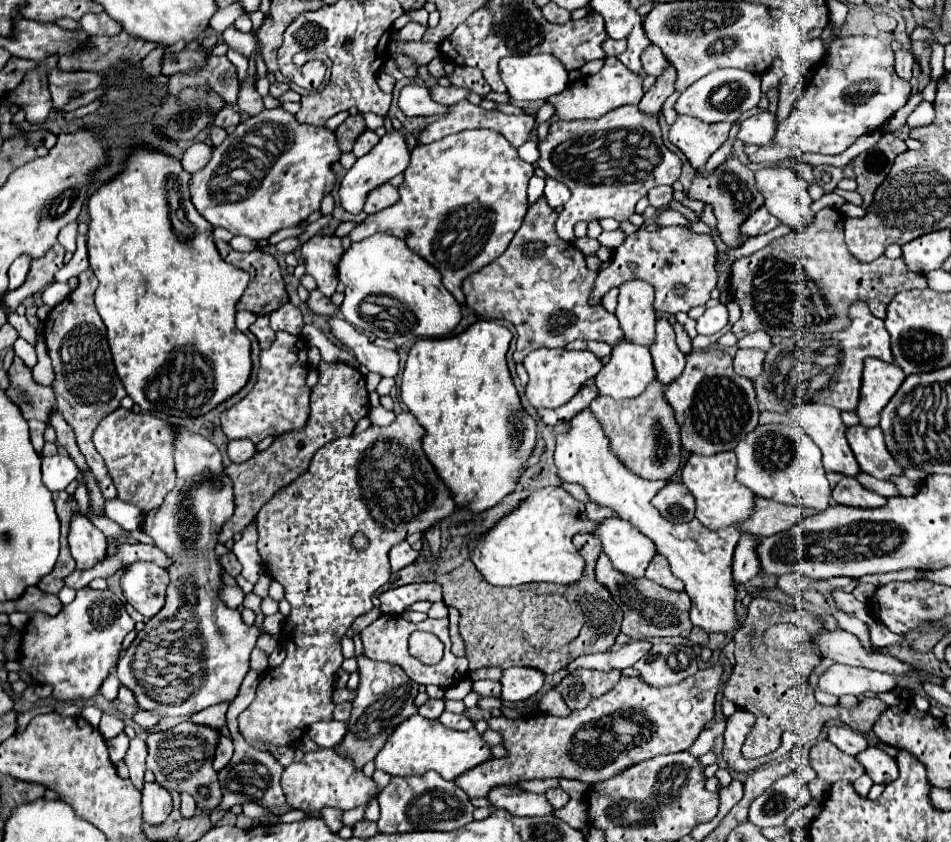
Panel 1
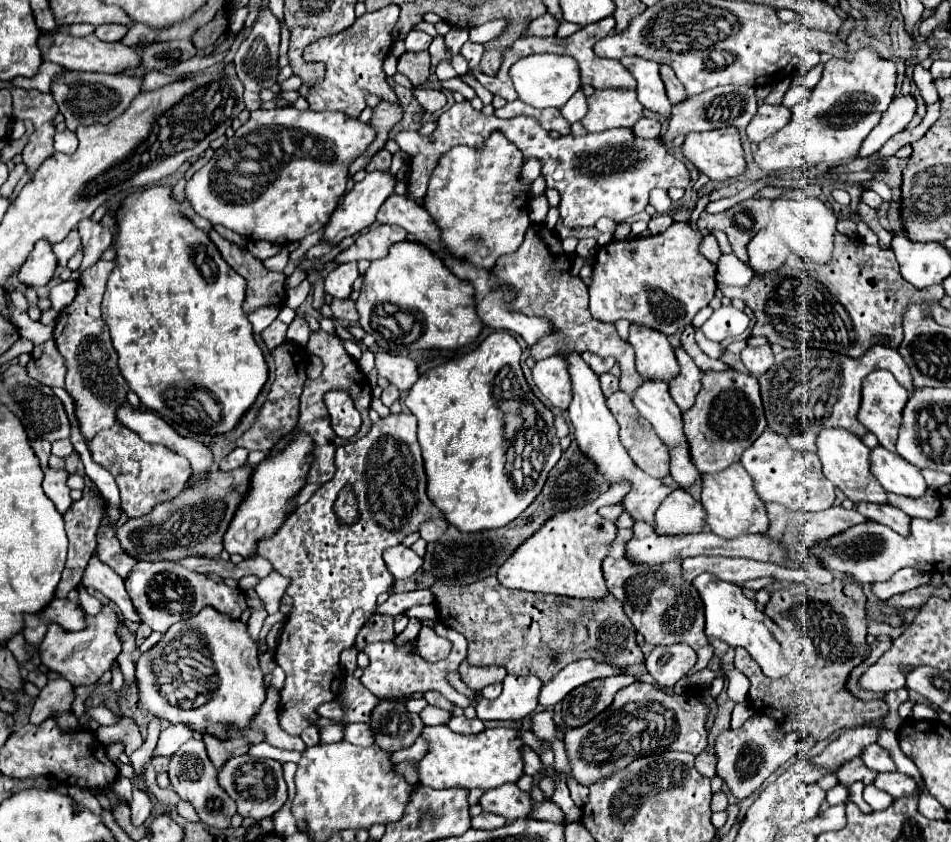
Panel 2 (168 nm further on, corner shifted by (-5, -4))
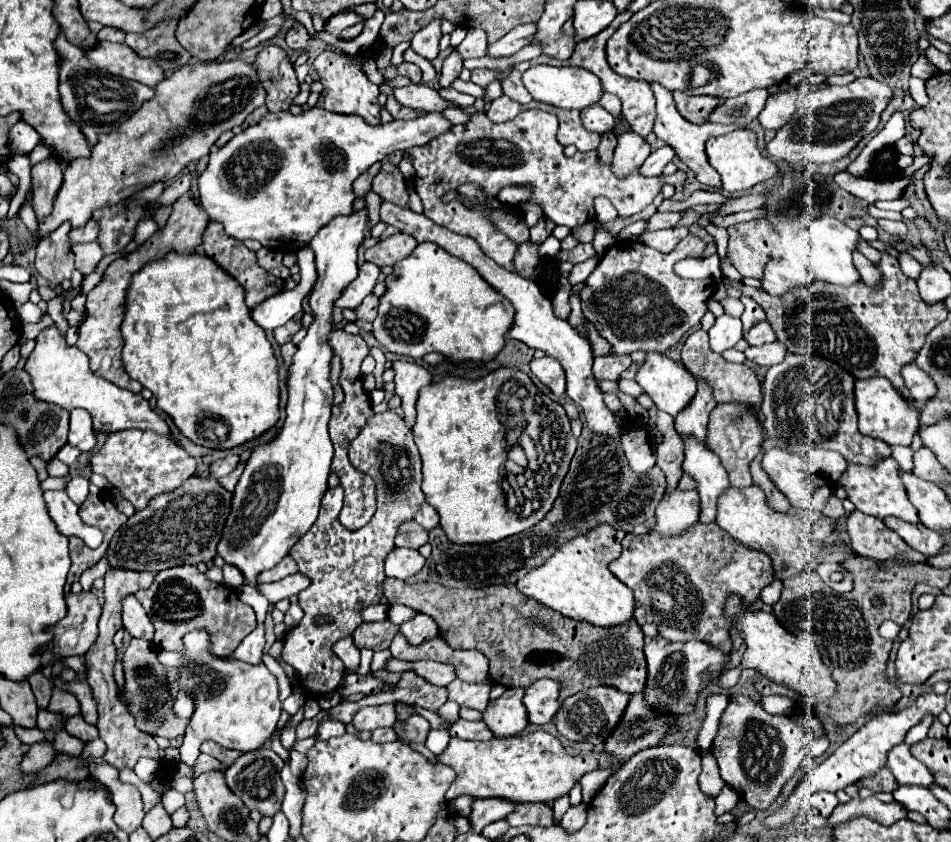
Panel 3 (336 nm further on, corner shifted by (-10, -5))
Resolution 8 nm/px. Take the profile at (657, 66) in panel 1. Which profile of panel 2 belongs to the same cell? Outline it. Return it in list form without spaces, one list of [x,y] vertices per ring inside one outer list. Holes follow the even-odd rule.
[[[661,63],[661,65],[659,65],[659,73],[661,73],[661,79],[663,79],[663,83],[665,83],[669,101],[671,101],[673,105],[675,105],[675,103],[681,103],[681,101],[687,97],[687,93],[685,93],[685,89],[683,89],[681,81],[675,77],[673,69],[671,69],[669,65]]]

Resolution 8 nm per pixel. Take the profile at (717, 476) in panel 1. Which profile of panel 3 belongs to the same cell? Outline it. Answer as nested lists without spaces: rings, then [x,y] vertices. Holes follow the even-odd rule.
[[[758,486],[750,488],[728,488],[722,498],[718,500],[718,516],[716,524],[728,532],[732,538],[740,540],[742,544],[762,550],[772,558],[774,574],[778,580],[788,580],[802,574],[808,566],[806,544],[810,542],[810,528],[812,528],[812,514],[810,512],[776,512],[768,506],[764,492]]]

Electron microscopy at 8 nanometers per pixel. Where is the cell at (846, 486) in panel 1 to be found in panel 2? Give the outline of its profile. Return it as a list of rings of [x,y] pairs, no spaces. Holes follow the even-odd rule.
[[[857,503],[855,507],[861,515],[865,515],[871,521],[883,523],[887,527],[891,527],[893,531],[907,535],[909,533],[909,521],[911,517],[907,513],[903,513],[901,509],[893,507],[893,505],[881,505],[881,503]]]

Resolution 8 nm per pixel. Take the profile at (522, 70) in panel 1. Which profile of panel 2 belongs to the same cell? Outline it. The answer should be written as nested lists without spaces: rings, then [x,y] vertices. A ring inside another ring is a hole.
[[[529,55],[525,59],[519,59],[509,69],[509,77],[515,85],[515,91],[519,93],[519,99],[531,107],[563,107],[567,99],[579,89],[579,69],[577,63],[571,57],[561,55]]]

